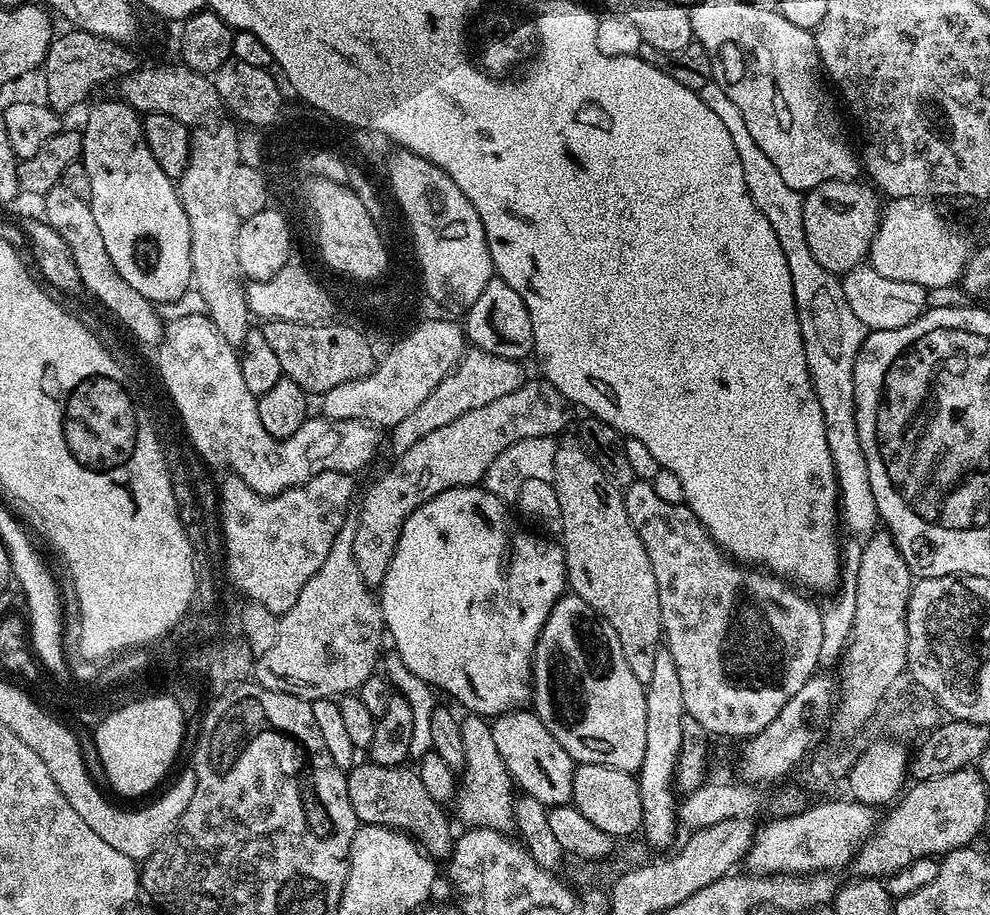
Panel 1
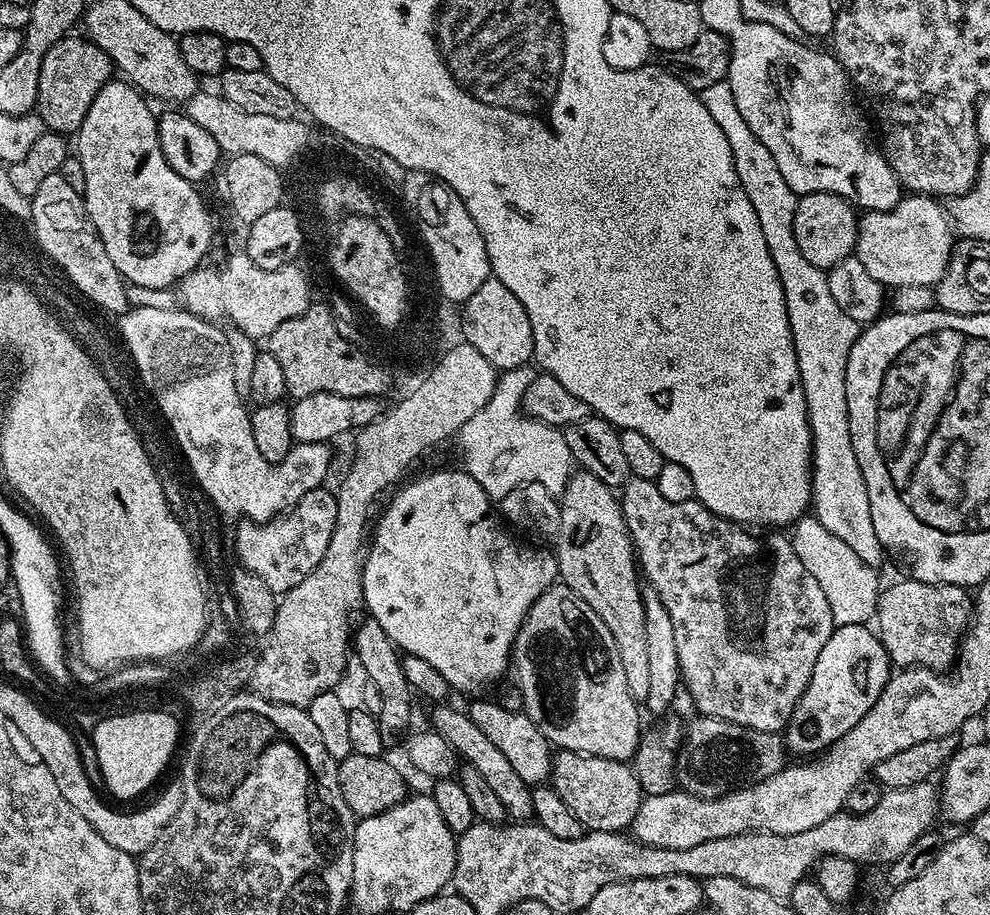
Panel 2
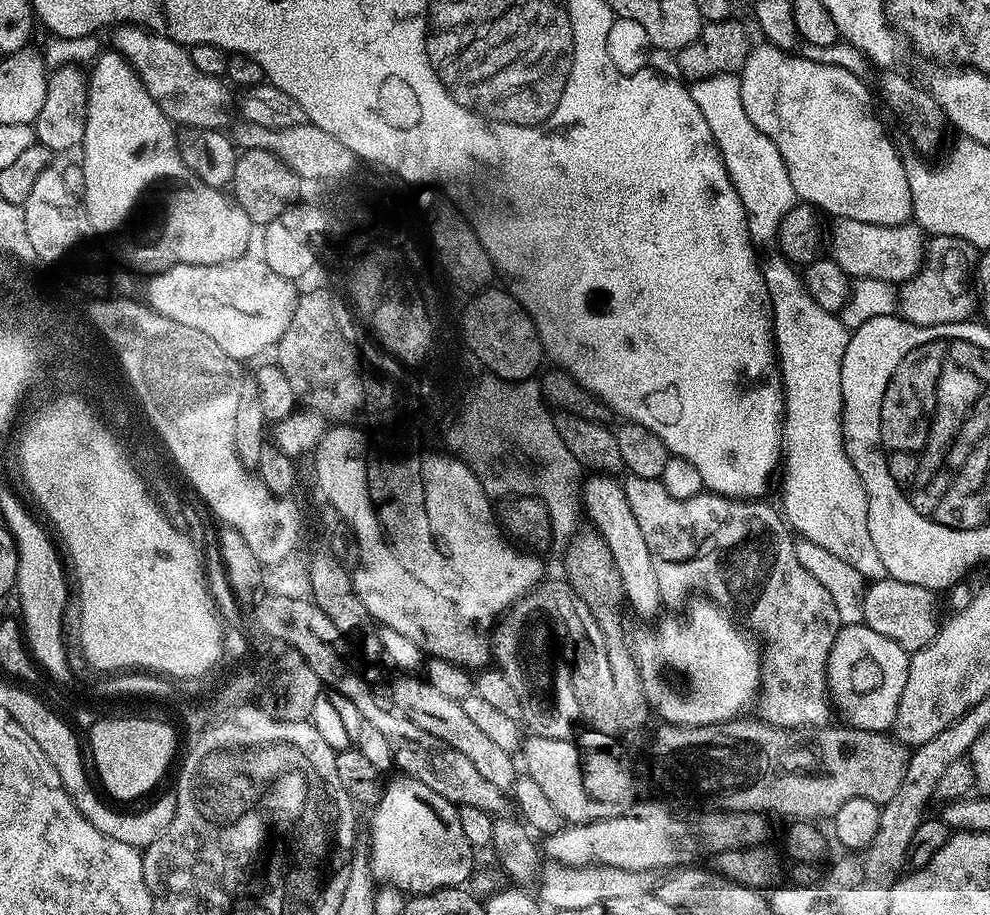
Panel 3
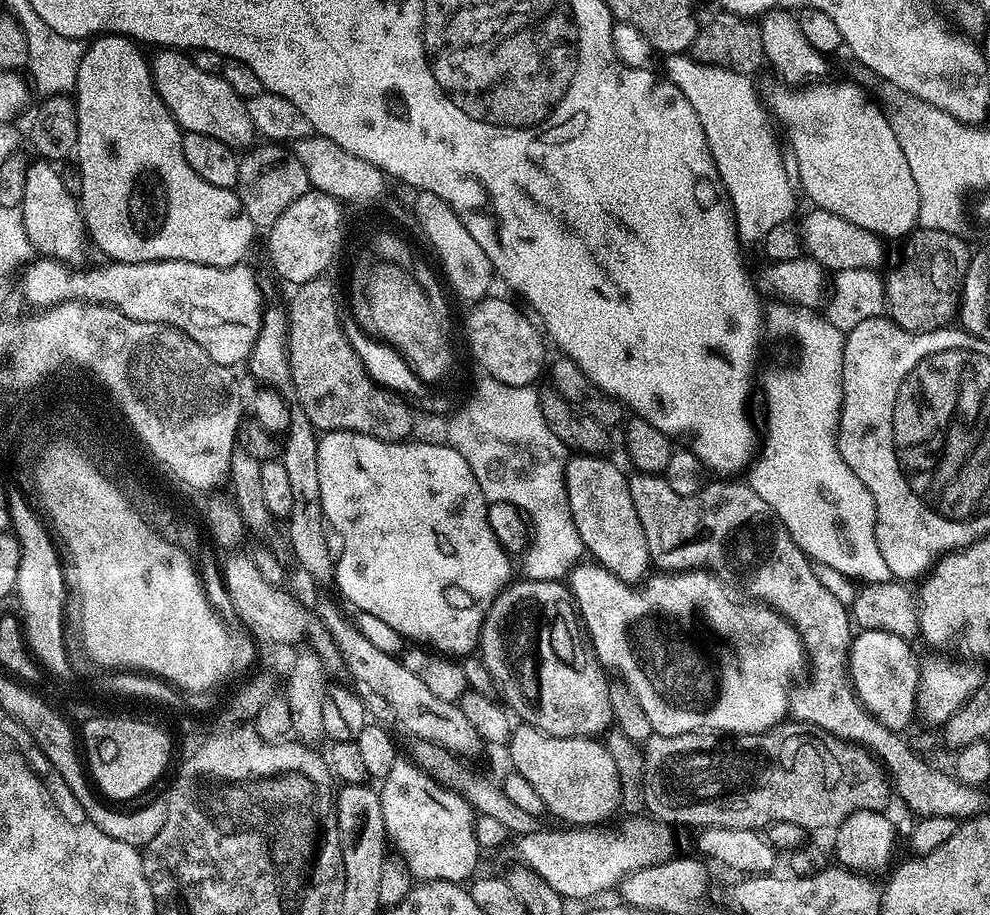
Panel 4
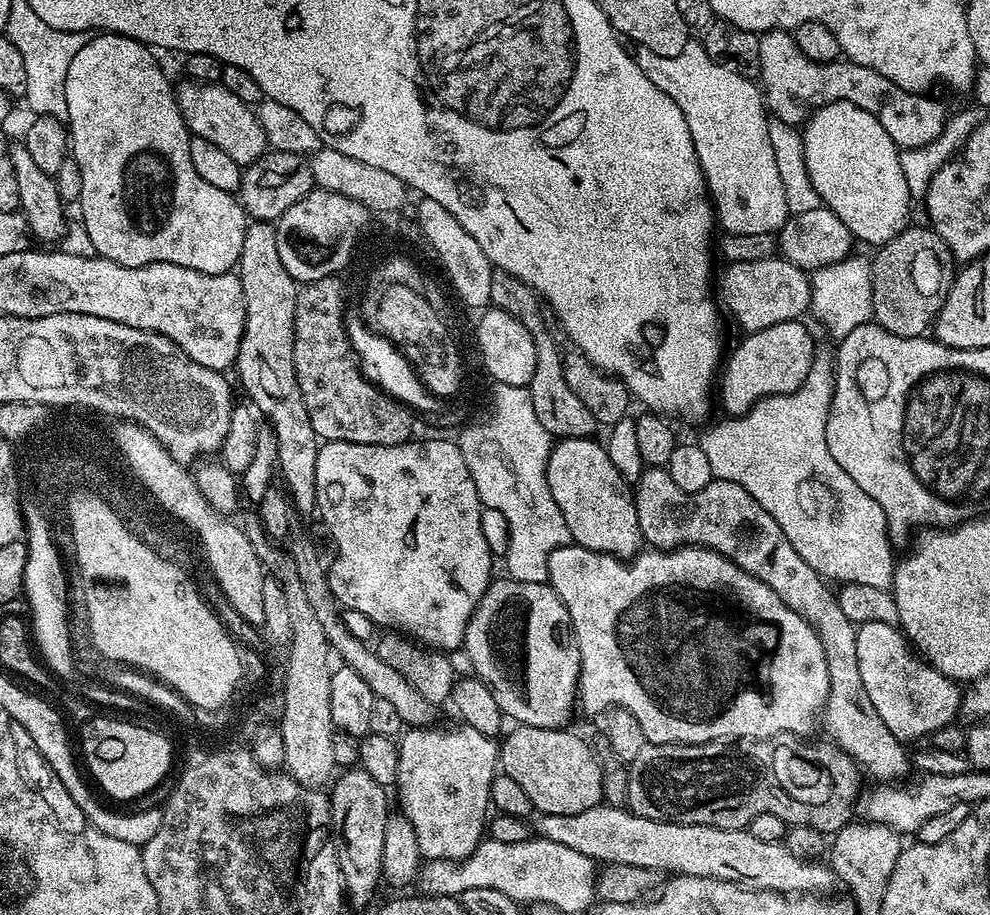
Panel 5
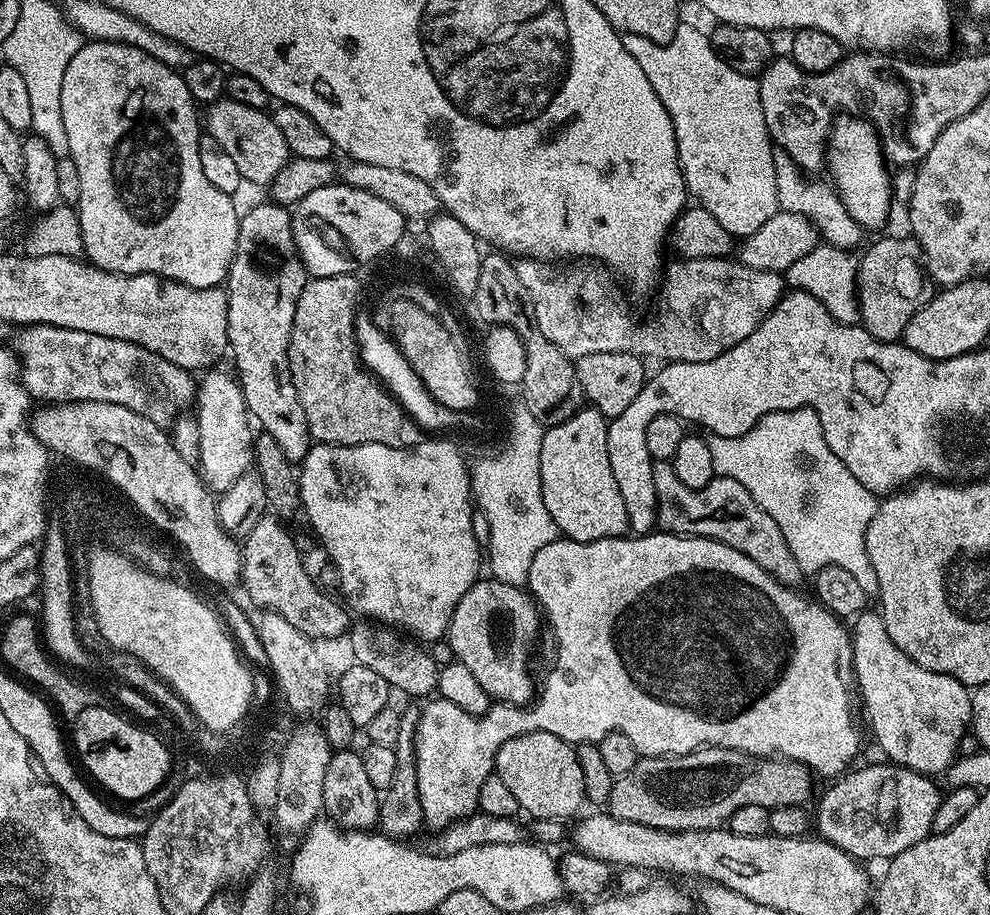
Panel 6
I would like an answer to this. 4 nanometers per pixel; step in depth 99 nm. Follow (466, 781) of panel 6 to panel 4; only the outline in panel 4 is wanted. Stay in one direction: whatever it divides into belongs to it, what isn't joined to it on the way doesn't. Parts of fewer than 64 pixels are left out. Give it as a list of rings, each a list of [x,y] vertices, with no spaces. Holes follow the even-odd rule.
[[[595,562],[577,563],[570,573],[572,598],[580,613],[580,619],[592,639],[592,648],[596,651],[601,665],[620,664],[619,677],[632,688],[634,698],[638,698],[638,706],[646,710],[646,718],[650,718],[650,726],[657,736],[677,736],[687,732],[707,732],[709,734],[743,734],[745,732],[766,732],[777,727],[785,719],[786,692],[788,690],[788,675],[805,659],[804,643],[800,641],[792,624],[784,619],[776,609],[761,606],[756,602],[739,604],[728,597],[723,588],[721,577],[707,570],[691,572],[673,572],[671,574],[649,575],[641,588],[622,582],[614,574],[607,572],[601,564]],[[408,758],[397,759],[394,770],[386,774],[386,778],[379,785],[382,814],[384,815],[384,828],[388,831],[388,840],[393,849],[400,851],[399,859],[408,873],[417,881],[445,880],[455,884],[467,881],[473,875],[476,863],[480,860],[482,849],[475,840],[474,813],[456,792],[449,792],[435,780],[416,767]]]

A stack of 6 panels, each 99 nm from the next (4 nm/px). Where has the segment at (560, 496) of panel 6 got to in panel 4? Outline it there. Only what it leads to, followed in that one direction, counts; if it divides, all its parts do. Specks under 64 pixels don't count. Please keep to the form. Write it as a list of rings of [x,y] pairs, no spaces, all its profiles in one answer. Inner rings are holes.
[[[576,454],[569,459],[564,481],[570,514],[574,518],[574,526],[578,526],[578,538],[582,538],[585,553],[622,582],[639,585],[649,575],[650,557],[646,534],[642,534],[642,522],[638,522],[638,514],[630,498],[626,472],[604,456]]]

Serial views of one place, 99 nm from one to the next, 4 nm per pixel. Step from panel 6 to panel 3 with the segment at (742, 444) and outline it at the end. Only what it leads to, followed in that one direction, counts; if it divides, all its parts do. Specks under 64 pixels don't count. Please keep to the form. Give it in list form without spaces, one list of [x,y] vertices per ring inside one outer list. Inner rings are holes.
[[[773,250],[765,260],[762,260],[762,278],[766,282],[766,290],[768,291],[768,302],[770,305],[770,332],[774,337],[776,346],[776,355],[778,357],[778,375],[784,382],[784,438],[782,441],[782,472],[784,468],[784,508],[782,507],[782,515],[789,525],[799,535],[807,540],[817,543],[818,546],[824,547],[830,554],[837,555],[843,562],[849,563],[858,572],[864,576],[865,581],[875,582],[885,579],[888,576],[886,566],[882,566],[882,562],[878,558],[878,550],[874,550],[874,541],[870,538],[870,530],[868,529],[868,499],[866,498],[866,490],[862,486],[862,478],[858,478],[858,470],[854,470],[854,466],[850,462],[850,458],[844,449],[844,403],[842,402],[842,358],[846,354],[846,346],[848,345],[849,329],[841,320],[841,317],[834,312],[822,310],[822,306],[818,306],[818,302],[814,302],[814,298],[808,293],[808,285],[805,277],[798,273],[797,265],[791,260],[784,257],[783,252]]]

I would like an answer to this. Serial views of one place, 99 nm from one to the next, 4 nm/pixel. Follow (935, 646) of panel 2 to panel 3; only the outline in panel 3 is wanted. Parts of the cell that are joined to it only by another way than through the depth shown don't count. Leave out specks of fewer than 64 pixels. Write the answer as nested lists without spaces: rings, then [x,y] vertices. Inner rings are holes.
[[[891,578],[869,583],[864,596],[863,623],[870,630],[878,630],[878,634],[898,642],[905,652],[917,652],[926,647],[940,630],[942,616],[936,613],[936,596],[935,591]]]

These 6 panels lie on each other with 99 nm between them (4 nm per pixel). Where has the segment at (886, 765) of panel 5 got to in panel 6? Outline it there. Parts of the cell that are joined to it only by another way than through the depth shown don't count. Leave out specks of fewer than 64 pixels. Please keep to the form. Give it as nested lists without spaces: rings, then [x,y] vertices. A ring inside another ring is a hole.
[[[671,460],[655,461],[653,474],[654,487],[657,490],[656,523],[663,531],[672,532],[675,536],[705,536],[722,542],[746,554],[746,558],[758,562],[762,570],[766,570],[775,580],[783,584],[796,586],[799,585],[800,579],[805,579],[806,573],[798,566],[794,554],[790,554],[790,546],[786,546],[786,538],[782,538],[778,522],[774,522],[774,518],[770,518],[770,514],[766,514],[766,510],[762,510],[762,506],[754,502],[750,490],[746,490],[742,482],[734,482],[729,476],[716,476],[706,486],[691,488],[678,482],[678,474],[674,474]]]

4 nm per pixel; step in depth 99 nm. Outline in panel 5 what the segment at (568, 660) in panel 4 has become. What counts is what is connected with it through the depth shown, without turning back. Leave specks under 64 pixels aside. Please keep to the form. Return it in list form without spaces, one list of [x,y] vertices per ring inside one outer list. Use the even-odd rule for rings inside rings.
[[[511,578],[503,579],[493,579],[492,583],[488,585],[486,594],[482,594],[482,598],[476,607],[476,612],[466,626],[462,648],[463,651],[468,651],[468,660],[472,663],[471,671],[479,676],[482,682],[486,682],[486,686],[490,686],[490,694],[494,694],[498,706],[504,711],[504,715],[509,721],[516,720],[512,722],[515,722],[517,725],[525,724],[526,726],[538,726],[539,728],[564,728],[571,725],[568,723],[572,720],[572,707],[575,709],[578,704],[580,647],[576,641],[576,629],[570,618],[570,614],[566,610],[564,600],[558,598],[558,594],[552,589],[552,585],[549,583],[539,584],[538,582],[518,582]]]

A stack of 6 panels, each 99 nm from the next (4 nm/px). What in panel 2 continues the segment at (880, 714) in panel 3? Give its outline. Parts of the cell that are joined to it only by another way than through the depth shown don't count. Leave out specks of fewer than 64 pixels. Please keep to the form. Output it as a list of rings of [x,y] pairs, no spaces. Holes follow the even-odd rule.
[[[863,624],[833,627],[826,646],[818,654],[818,662],[814,662],[814,674],[810,674],[810,682],[788,721],[787,751],[801,752],[804,755],[801,757],[808,758],[839,742],[878,702],[893,671],[888,651],[871,627]]]

